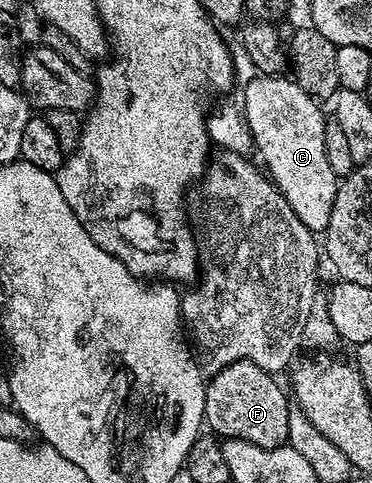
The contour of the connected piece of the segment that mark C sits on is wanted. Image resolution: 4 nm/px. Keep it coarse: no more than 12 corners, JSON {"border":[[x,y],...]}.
{"border":[[255,76],[241,109],[266,171],[312,232],[340,179],[318,101]]}

